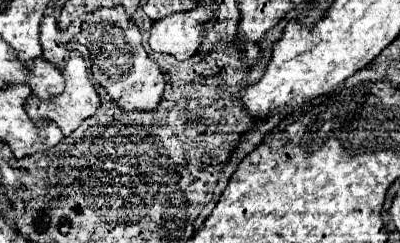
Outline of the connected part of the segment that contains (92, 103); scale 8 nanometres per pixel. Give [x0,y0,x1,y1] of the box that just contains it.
[25,51,99,135]

